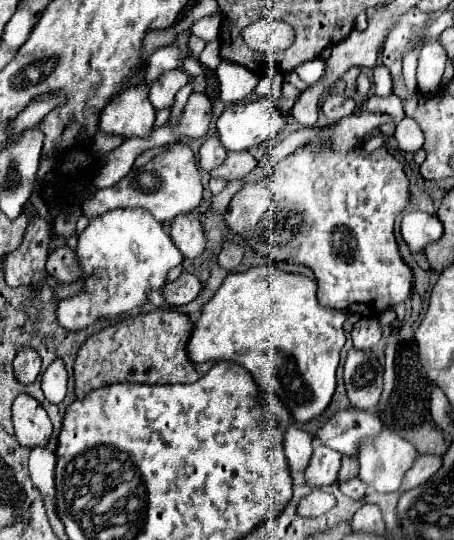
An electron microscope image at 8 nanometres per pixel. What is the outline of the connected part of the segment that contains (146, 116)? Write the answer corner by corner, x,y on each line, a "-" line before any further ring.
139,83
123,89
101,111
99,129
103,133
115,133
133,137
147,137
153,131
155,107
147,101
147,83

